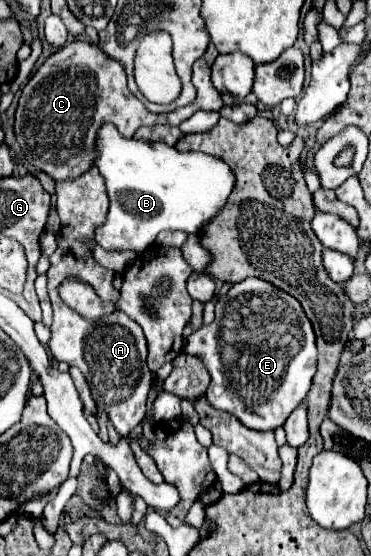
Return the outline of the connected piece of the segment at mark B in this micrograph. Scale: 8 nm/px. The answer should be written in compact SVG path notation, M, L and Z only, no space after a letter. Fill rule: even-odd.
M106 124L100 128L96 138L96 168L106 180L108 196L110 196L110 210L106 222L96 232L96 244L104 250L138 250L144 252L148 246L154 244L158 232L164 230L182 230L188 234L200 234L200 230L224 208L228 196L236 184L232 176L232 168L224 164L224 160L204 154L204 152L178 152L176 148L164 142L144 142L136 138L124 138L116 126Z

